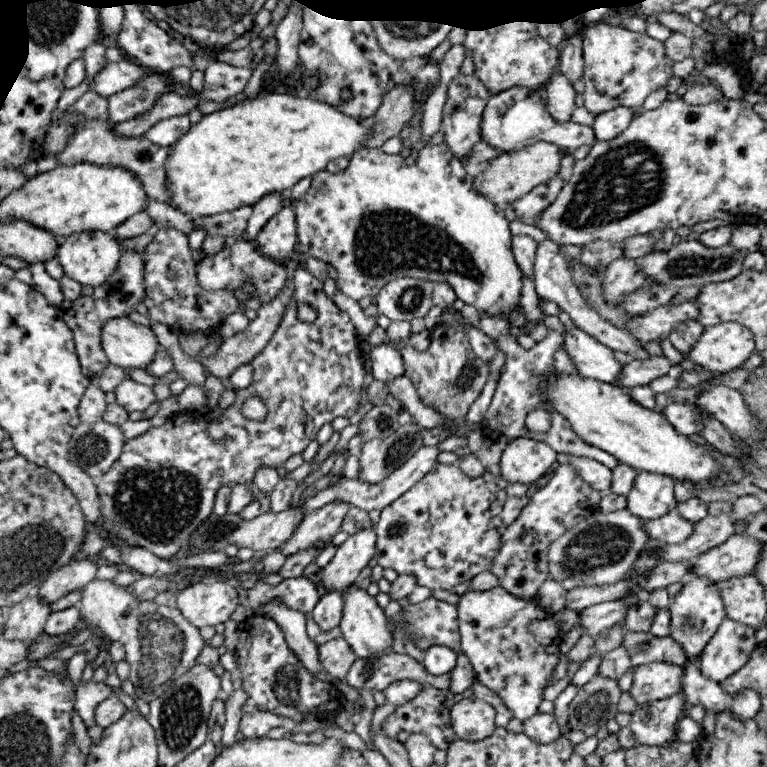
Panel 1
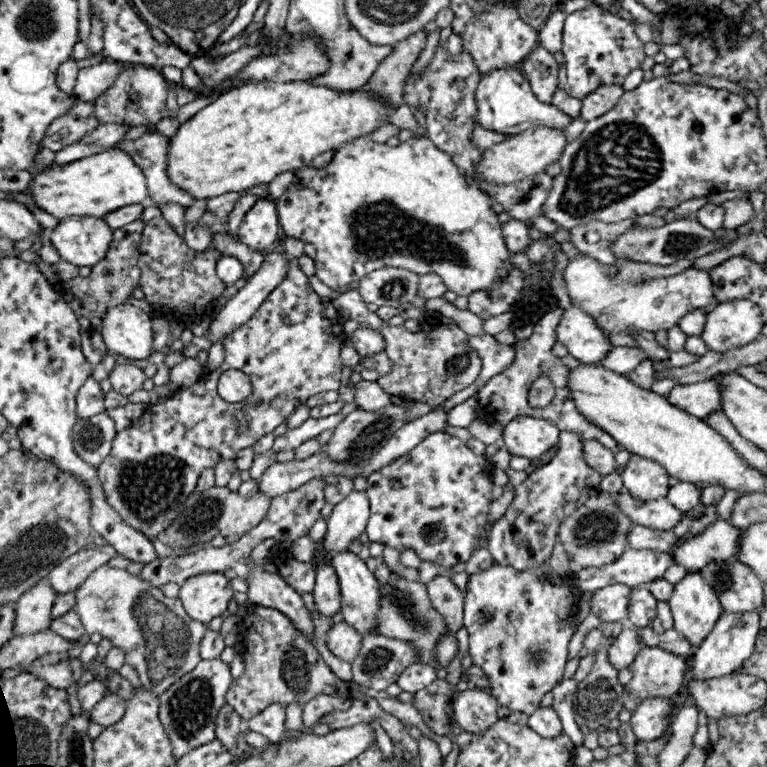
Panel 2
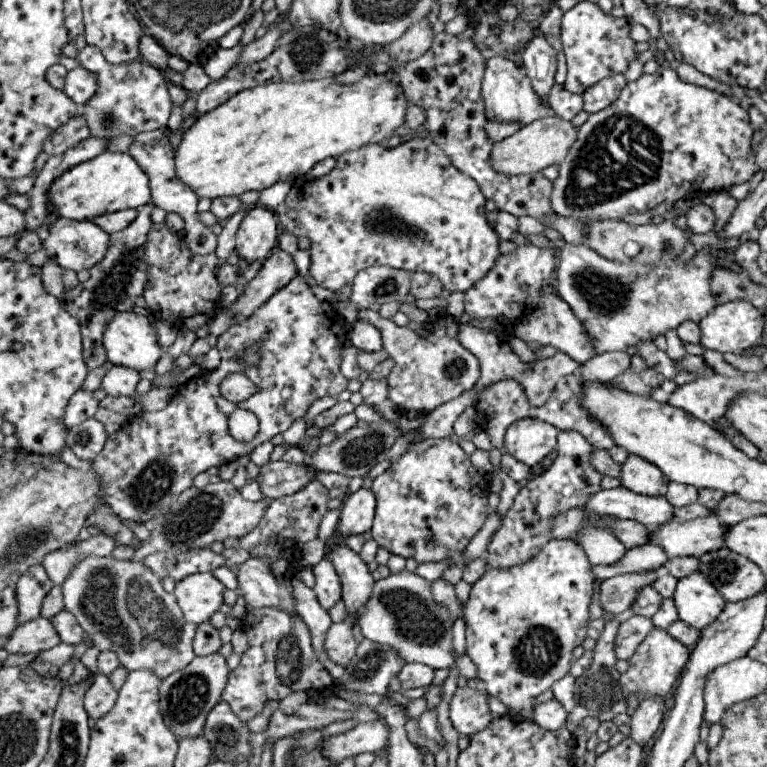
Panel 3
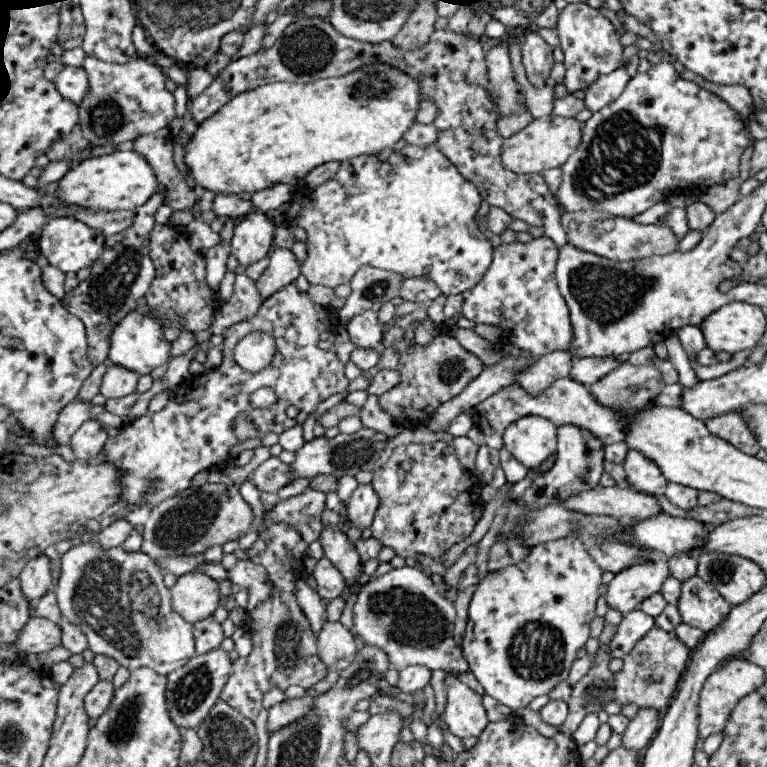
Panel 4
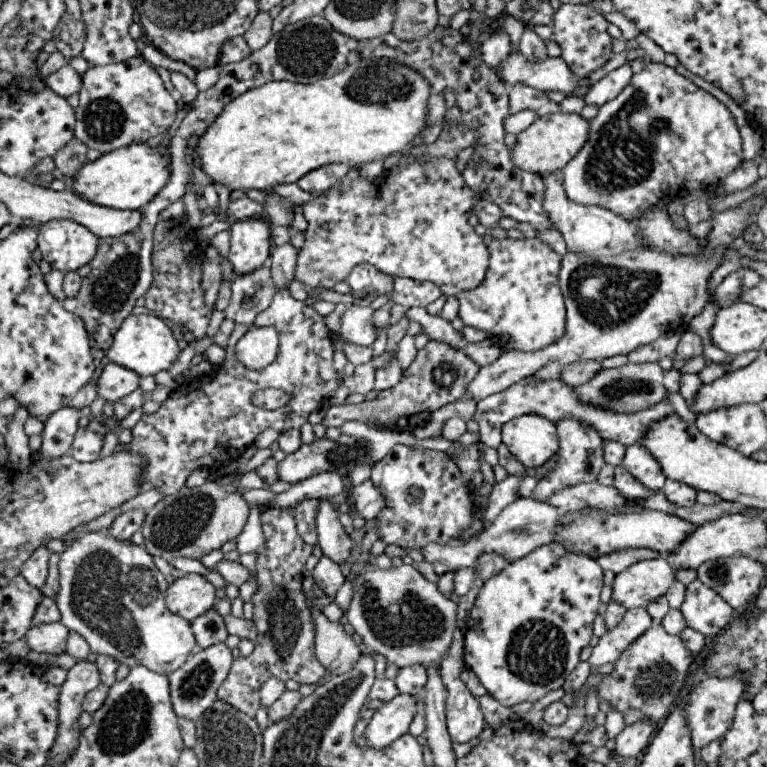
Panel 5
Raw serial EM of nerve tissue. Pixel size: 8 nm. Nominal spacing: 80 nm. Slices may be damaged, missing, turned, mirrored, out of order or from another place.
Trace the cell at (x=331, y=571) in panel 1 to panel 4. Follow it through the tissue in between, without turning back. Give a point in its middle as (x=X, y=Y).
(x=359, y=512)

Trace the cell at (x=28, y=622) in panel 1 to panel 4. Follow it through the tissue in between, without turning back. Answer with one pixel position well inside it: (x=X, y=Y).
(x=35, y=580)

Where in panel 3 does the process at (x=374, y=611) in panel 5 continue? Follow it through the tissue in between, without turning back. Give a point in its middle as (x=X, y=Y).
(x=401, y=613)

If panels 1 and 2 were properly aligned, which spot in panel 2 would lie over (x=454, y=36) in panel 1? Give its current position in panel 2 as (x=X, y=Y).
(x=439, y=23)

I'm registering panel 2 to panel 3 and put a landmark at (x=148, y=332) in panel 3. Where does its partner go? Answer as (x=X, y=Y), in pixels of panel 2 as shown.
(x=150, y=327)

